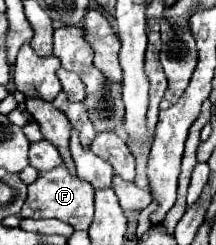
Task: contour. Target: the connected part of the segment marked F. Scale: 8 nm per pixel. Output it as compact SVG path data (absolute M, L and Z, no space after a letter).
M65 165L41 173L31 185L27 201L23 203L21 217L31 219L59 219L69 223L73 229L89 229L93 221L93 185L73 175Z

